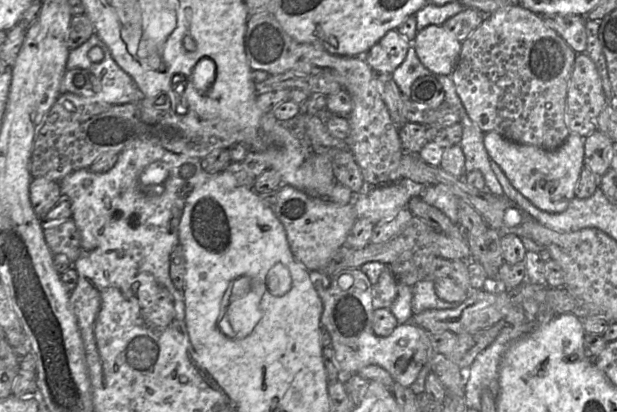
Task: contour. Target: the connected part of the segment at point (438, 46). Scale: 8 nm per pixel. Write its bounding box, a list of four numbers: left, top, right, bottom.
[415,24,461,75]

